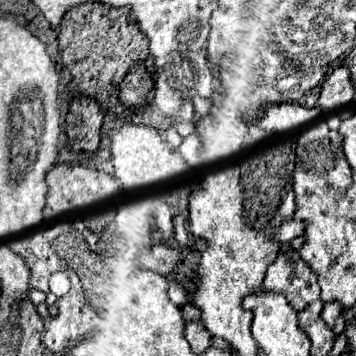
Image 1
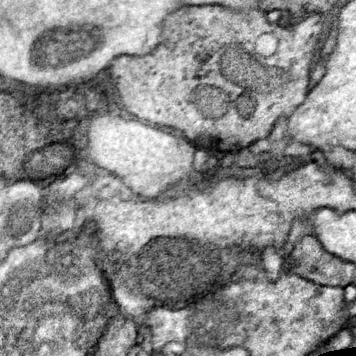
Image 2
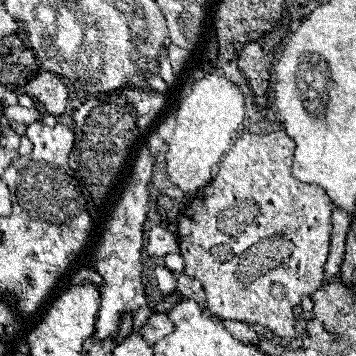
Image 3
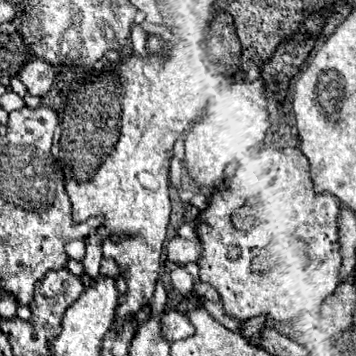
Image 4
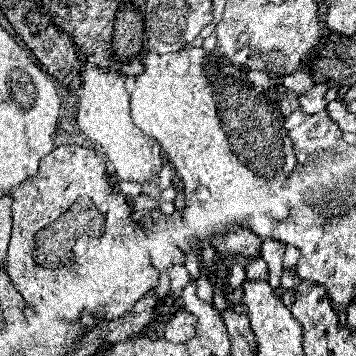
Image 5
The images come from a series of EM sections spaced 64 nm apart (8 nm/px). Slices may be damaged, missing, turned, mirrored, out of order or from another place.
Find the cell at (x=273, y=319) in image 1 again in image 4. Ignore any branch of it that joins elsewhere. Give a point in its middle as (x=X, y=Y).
(x=83, y=324)

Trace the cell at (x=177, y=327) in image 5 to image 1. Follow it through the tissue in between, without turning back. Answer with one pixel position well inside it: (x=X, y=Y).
(x=201, y=340)

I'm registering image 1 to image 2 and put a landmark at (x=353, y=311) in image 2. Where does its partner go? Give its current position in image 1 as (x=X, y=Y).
(x=347, y=310)

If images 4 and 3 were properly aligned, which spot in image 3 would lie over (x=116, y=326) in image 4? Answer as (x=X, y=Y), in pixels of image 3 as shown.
(x=104, y=324)

